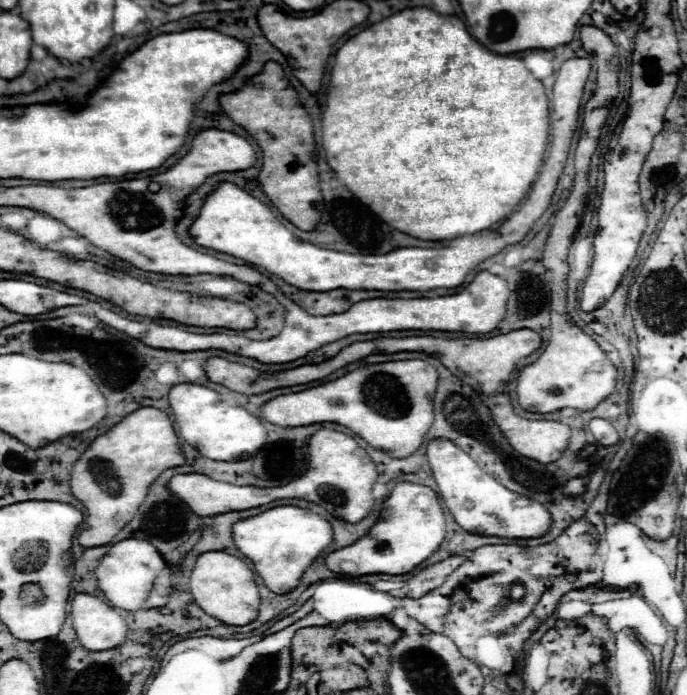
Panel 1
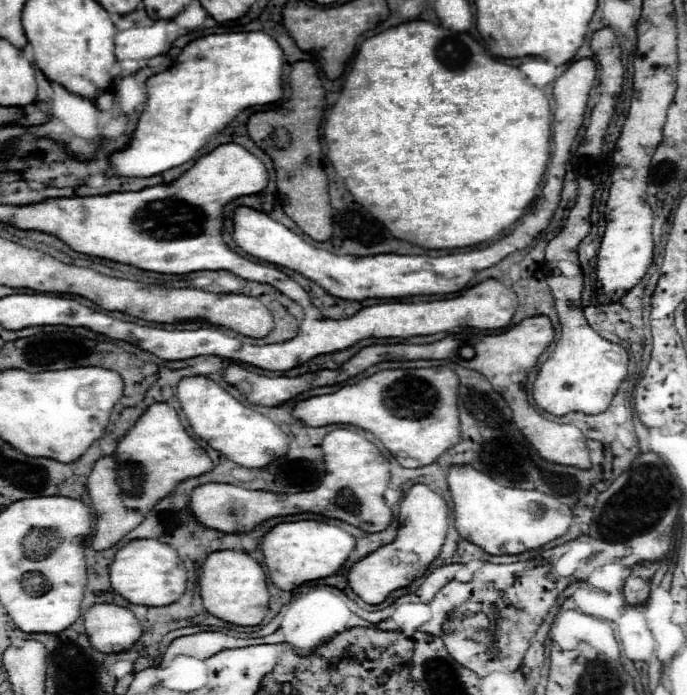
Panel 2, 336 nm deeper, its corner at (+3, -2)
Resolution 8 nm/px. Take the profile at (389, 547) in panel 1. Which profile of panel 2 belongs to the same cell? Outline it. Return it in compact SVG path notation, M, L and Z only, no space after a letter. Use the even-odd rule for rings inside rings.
M413 485L399 503L399 521L401 527L397 531L397 539L385 547L373 551L365 559L353 563L347 573L349 587L365 601L365 603L381 603L385 597L399 589L407 587L415 577L421 577L431 561L439 555L441 545L447 533L447 503L441 495L437 495L427 485Z

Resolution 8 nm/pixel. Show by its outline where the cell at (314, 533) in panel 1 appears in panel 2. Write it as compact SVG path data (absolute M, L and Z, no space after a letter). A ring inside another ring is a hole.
M311 519L279 523L273 529L269 529L259 543L269 577L275 583L275 587L283 591L293 591L301 583L333 575L347 561L353 547L355 539L347 531L339 529L337 525Z

